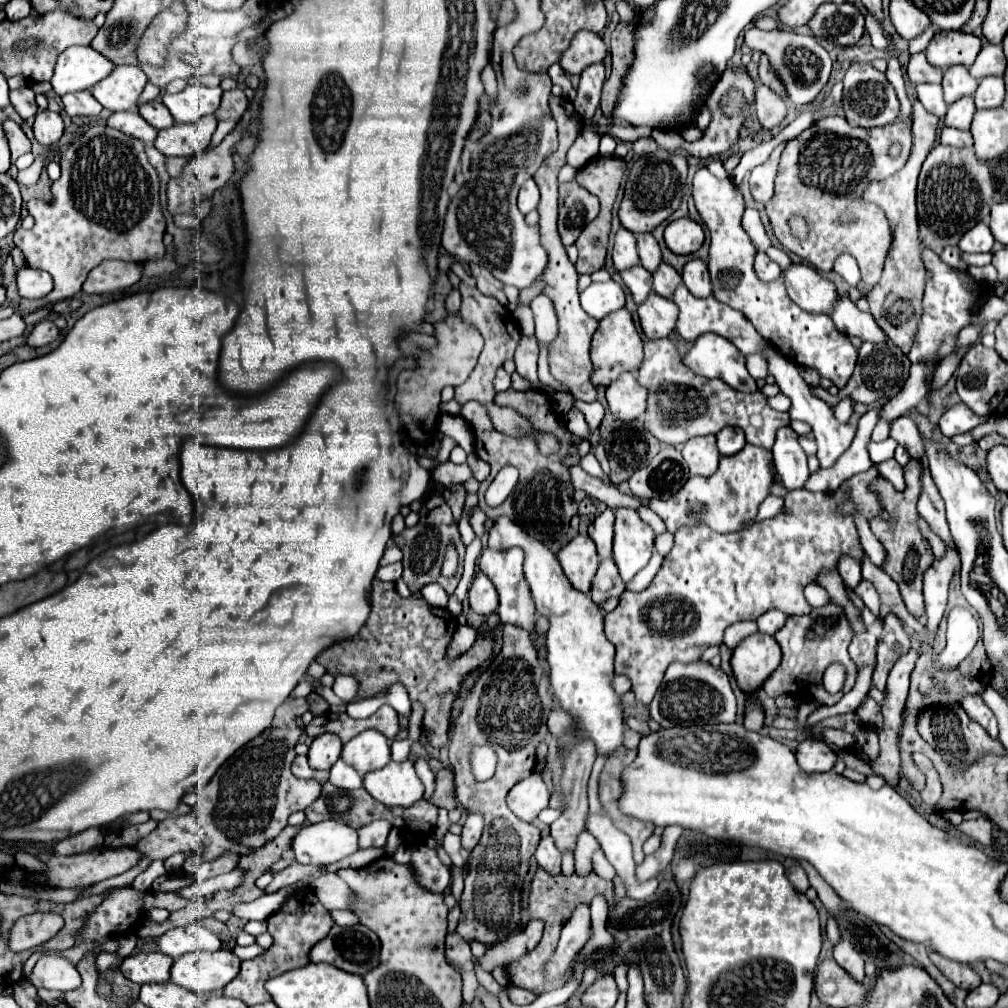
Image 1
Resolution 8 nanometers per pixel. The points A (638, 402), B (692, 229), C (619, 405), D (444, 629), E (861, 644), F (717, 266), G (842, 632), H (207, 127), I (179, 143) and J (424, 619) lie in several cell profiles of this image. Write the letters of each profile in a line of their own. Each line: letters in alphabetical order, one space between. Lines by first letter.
A C
B
D J
E
F
G
H I

